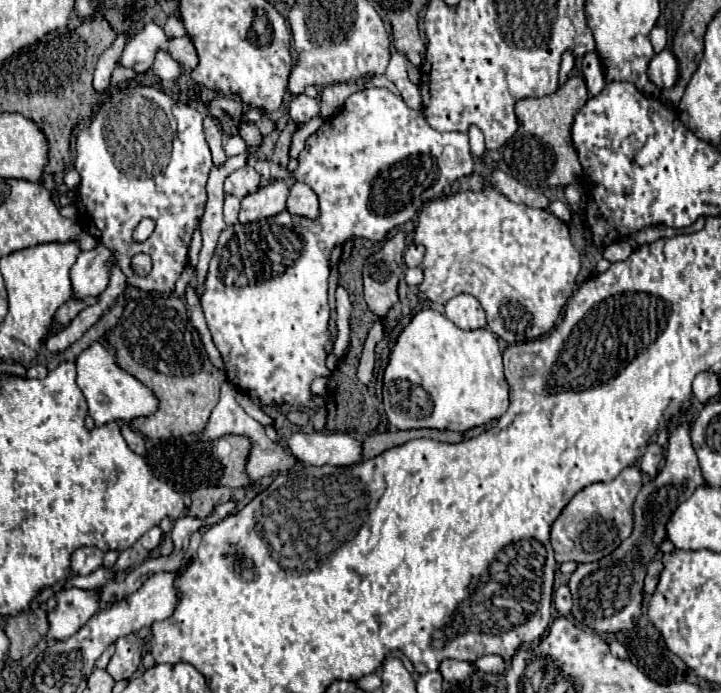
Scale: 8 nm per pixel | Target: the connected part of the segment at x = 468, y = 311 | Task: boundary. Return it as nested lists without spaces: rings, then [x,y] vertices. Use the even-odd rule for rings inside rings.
[[[458,294],[444,304],[446,316],[462,330],[476,330],[486,326],[486,314],[480,302],[470,294]]]

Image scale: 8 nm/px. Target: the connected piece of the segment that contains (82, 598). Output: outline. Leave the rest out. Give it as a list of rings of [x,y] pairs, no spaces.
[[[60,588],[48,600],[48,620],[50,630],[48,638],[66,640],[76,634],[92,616],[98,612],[100,600],[94,596],[94,590],[82,588]]]

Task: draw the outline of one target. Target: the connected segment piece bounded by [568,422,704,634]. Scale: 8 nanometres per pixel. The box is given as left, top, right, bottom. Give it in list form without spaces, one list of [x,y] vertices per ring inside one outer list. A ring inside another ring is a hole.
[[[686,422],[672,428],[666,446],[666,464],[636,496],[634,502],[634,528],[622,544],[602,560],[590,564],[578,564],[572,572],[568,588],[572,592],[572,616],[578,626],[592,628],[594,632],[618,634],[636,626],[642,614],[642,584],[648,564],[656,558],[660,544],[666,540],[666,522],[674,508],[688,500],[692,492],[704,484],[696,452],[690,442],[690,428]]]

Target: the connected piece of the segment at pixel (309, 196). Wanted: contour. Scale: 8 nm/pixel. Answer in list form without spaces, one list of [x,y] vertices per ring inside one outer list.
[[[296,182],[290,188],[290,196],[288,196],[288,212],[296,214],[296,216],[304,216],[304,218],[318,218],[318,196],[314,194],[314,190],[304,184],[304,182]]]

